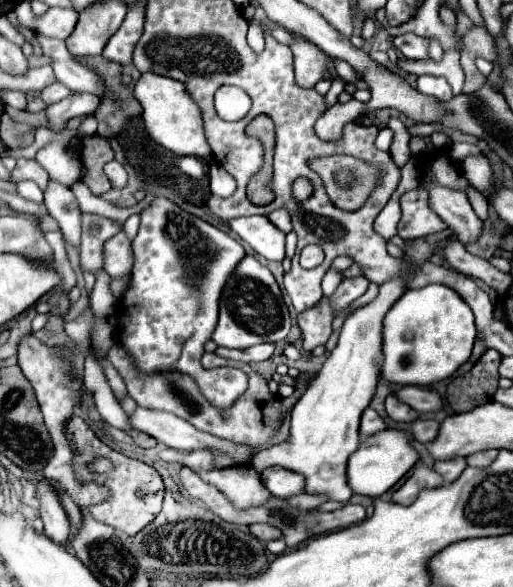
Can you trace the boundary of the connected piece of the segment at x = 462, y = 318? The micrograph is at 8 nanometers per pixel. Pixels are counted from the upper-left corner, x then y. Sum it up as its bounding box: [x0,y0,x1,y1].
[381,285,475,387]

